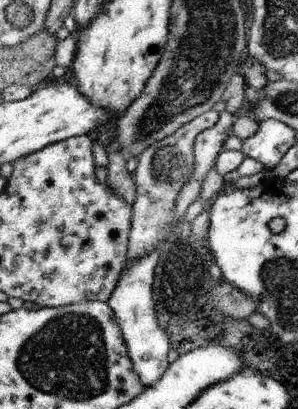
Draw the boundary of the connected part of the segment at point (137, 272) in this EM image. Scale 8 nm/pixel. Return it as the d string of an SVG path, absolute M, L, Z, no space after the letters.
M170 234L162 240L162 244L150 252L144 258L138 258L136 262L128 264L119 276L119 284L114 290L114 294L106 301L115 311L115 318L123 331L123 336L127 342L129 355L135 366L136 372L147 387L158 383L163 375L166 374L170 366L168 362L168 351L170 350L170 338L164 328L162 328L162 318L158 318L154 310L154 268L157 268L158 254L161 248L168 242Z

